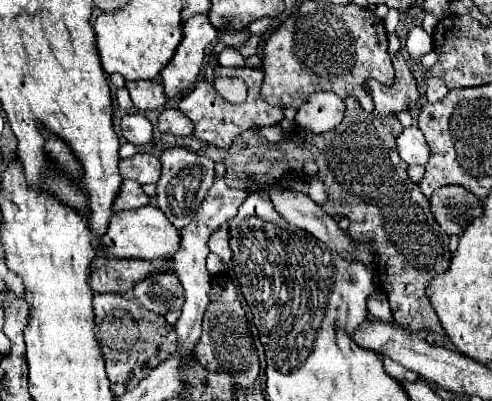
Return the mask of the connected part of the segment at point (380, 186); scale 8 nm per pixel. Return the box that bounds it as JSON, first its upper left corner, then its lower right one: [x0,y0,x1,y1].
[176,96,450,340]

